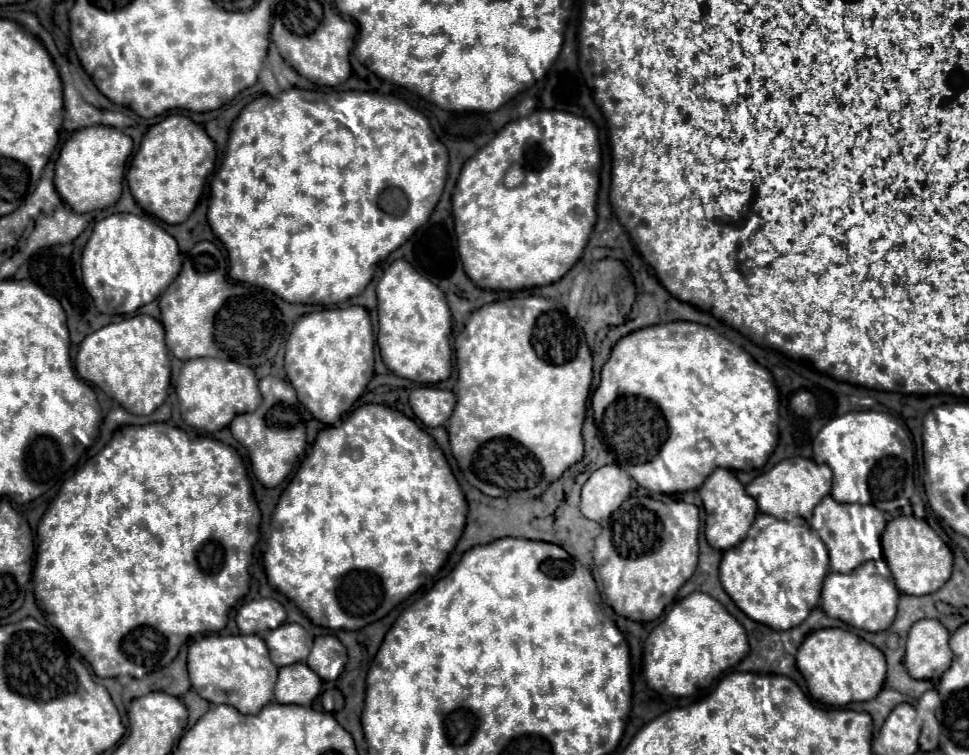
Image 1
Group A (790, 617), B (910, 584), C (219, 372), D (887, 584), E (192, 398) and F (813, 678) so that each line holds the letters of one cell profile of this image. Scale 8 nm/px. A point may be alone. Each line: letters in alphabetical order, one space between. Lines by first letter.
A
B
C E
D
F

